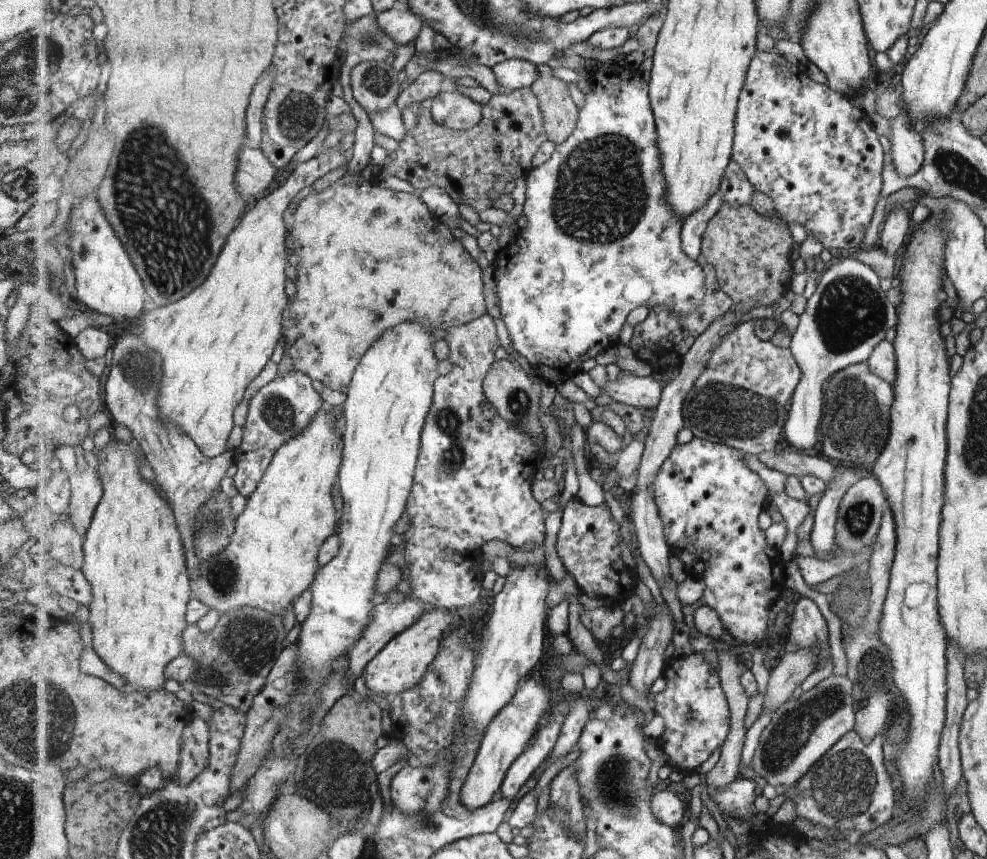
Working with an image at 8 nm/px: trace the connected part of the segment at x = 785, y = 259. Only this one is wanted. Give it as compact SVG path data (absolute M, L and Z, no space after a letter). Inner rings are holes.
M725 201L709 222L703 237L702 255L715 266L720 287L735 303L761 298L761 305L769 306L791 286L793 246L795 240L784 219L765 218L752 204L733 206Z

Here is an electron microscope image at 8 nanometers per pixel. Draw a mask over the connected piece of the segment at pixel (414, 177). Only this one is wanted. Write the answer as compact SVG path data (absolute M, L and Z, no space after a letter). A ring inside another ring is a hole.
M529 87L492 95L484 106L484 119L475 128L467 131L455 131L447 128L445 124L437 124L431 112L432 106L432 99L424 102L417 126L408 132L406 138L399 143L399 148L381 168L384 174L396 176L409 183L414 188L415 194L420 196L427 188L437 186L443 188L459 206L470 204L477 212L485 212L485 208L493 208L497 200L505 196L505 188L509 188L509 184L528 176L533 169L531 166L533 156L548 140L540 100Z

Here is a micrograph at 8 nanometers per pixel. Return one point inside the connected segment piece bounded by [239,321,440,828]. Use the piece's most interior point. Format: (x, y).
(390, 397)

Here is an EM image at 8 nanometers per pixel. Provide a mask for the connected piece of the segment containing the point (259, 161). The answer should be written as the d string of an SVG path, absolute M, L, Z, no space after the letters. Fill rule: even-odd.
M249 144L241 148L236 170L236 192L241 197L259 198L269 190L277 176L277 166L269 160L262 149L253 149Z

